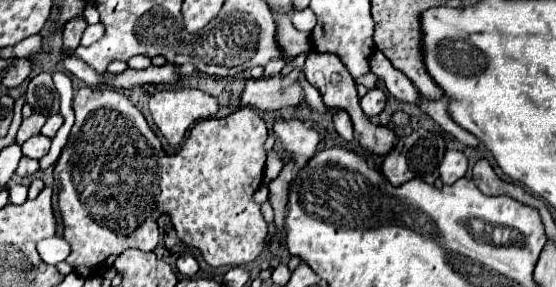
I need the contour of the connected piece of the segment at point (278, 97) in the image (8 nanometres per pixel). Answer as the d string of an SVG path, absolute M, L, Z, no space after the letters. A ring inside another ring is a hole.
M281 76L247 80L245 90L241 94L241 106L261 112L297 106L299 102L301 102L301 86L295 82L285 90L281 86Z

